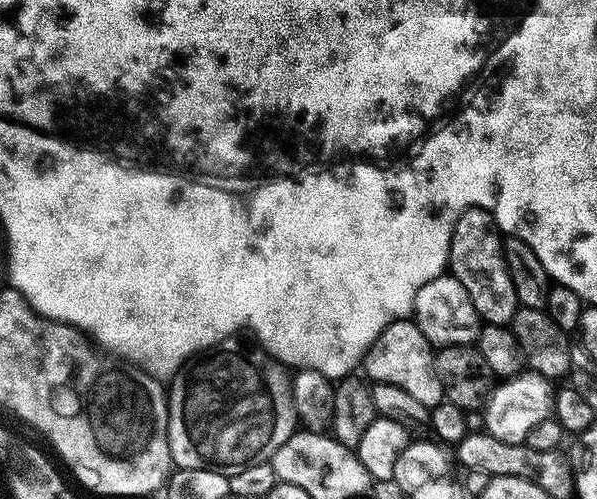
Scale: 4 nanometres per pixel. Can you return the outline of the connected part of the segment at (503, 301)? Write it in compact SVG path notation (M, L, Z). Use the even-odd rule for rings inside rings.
M469 208L457 219L451 234L447 268L456 280L463 282L463 290L471 294L471 302L475 302L475 310L485 324L512 325L513 315L519 307L515 282L511 282L511 274L507 270L502 233L487 209Z

